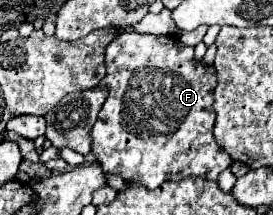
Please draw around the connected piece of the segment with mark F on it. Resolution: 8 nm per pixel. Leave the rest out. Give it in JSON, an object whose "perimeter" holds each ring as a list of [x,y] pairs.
{"perimeter":[[[123,32],[119,34],[105,52],[105,64],[107,64],[107,76],[101,80],[101,86],[109,86],[109,98],[105,100],[99,118],[93,126],[93,154],[99,160],[99,164],[103,166],[103,172],[111,172],[121,176],[125,182],[141,182],[147,188],[157,188],[167,180],[181,180],[185,176],[201,176],[201,178],[209,178],[209,180],[217,180],[219,172],[231,166],[231,158],[227,154],[223,154],[223,150],[217,146],[217,142],[213,142],[213,124],[215,124],[215,114],[213,114],[213,90],[217,86],[217,74],[213,66],[207,66],[201,60],[193,58],[193,48],[189,46],[181,46],[179,40],[175,36],[155,36],[155,34],[137,34],[137,32]]]}

